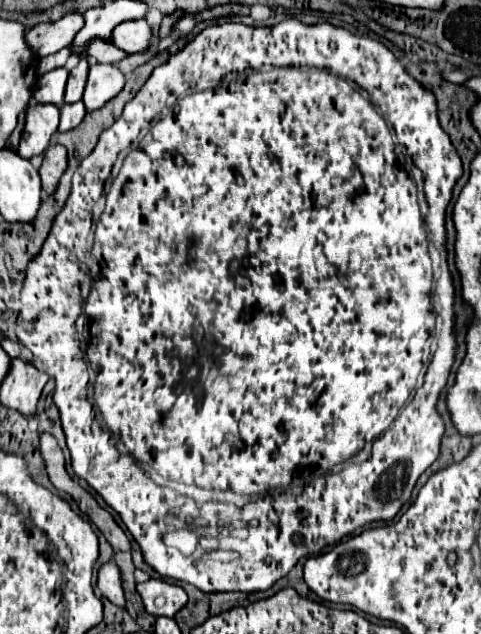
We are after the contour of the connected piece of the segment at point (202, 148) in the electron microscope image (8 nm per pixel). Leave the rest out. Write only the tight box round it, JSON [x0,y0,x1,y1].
[16,19,462,593]

